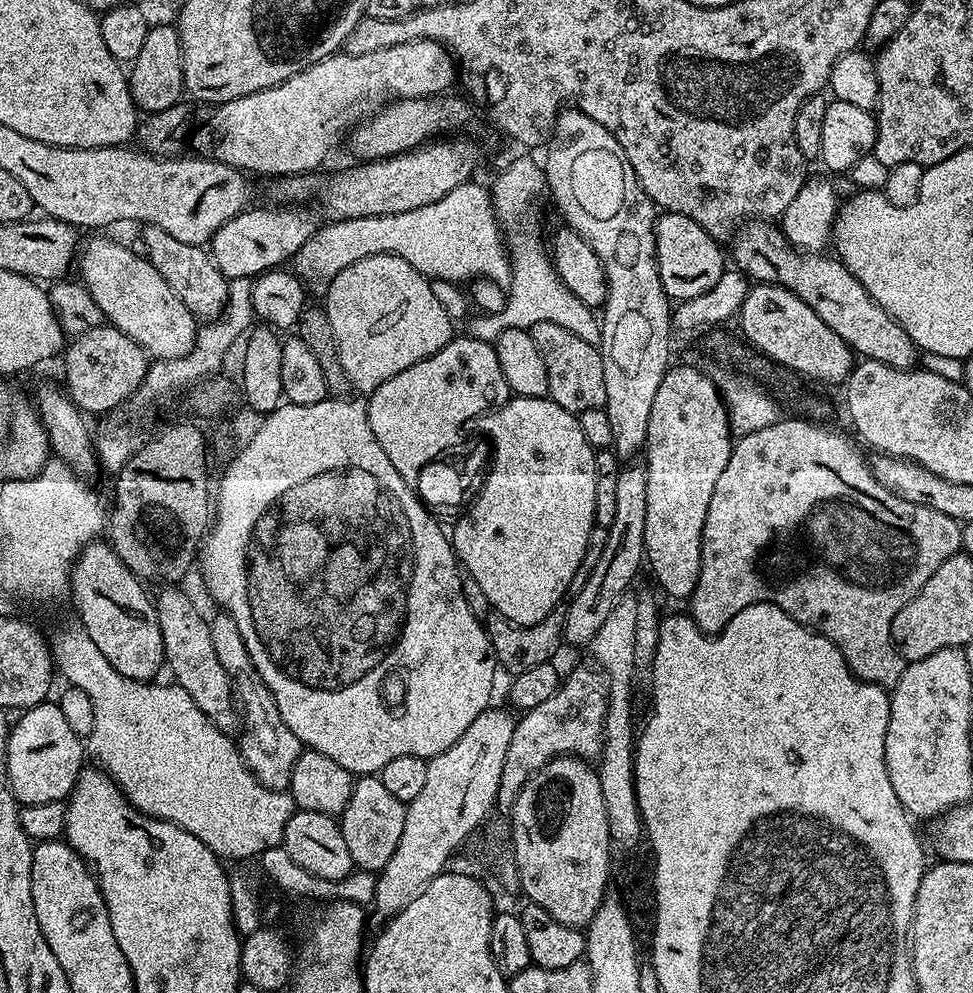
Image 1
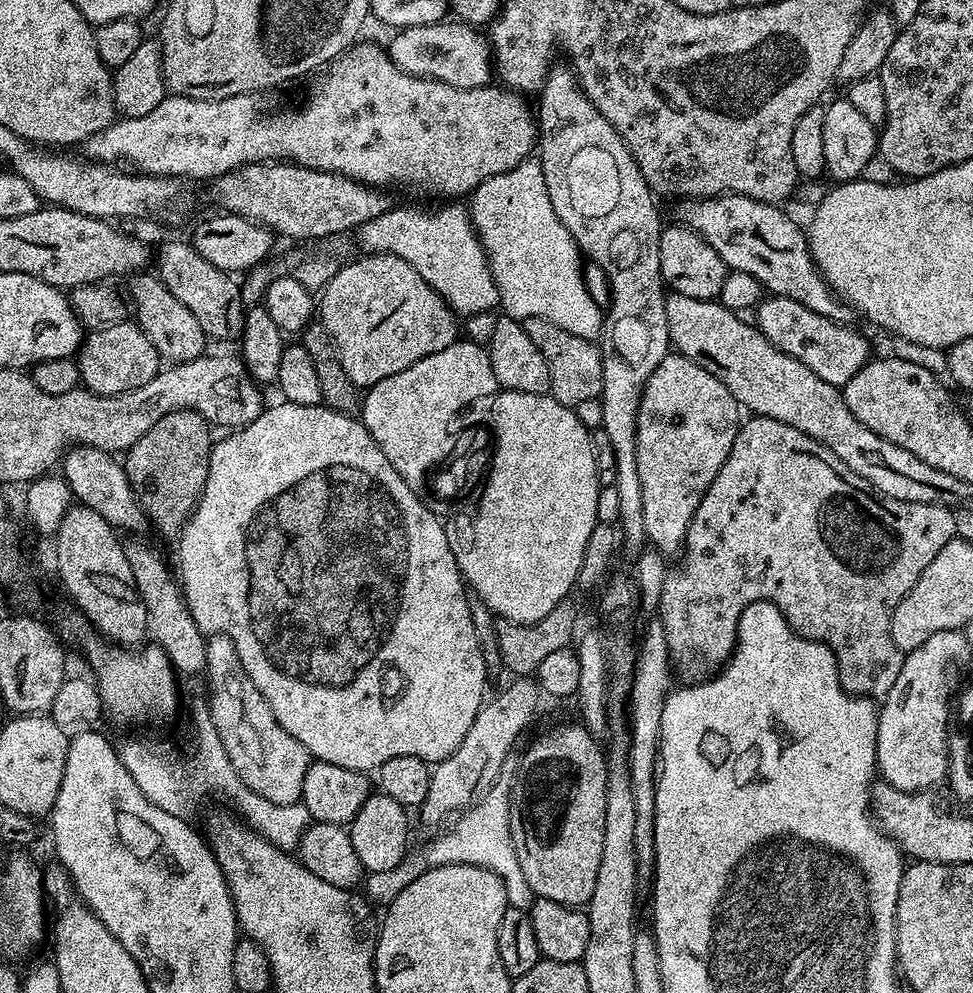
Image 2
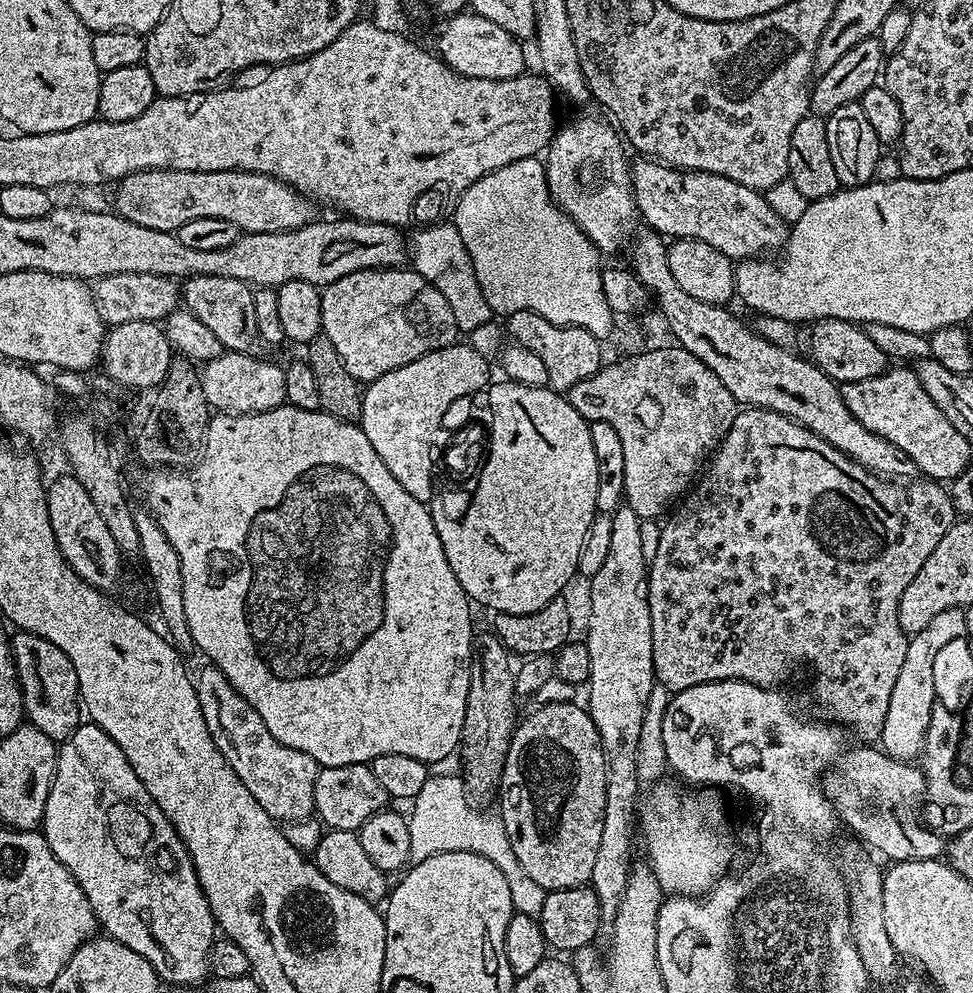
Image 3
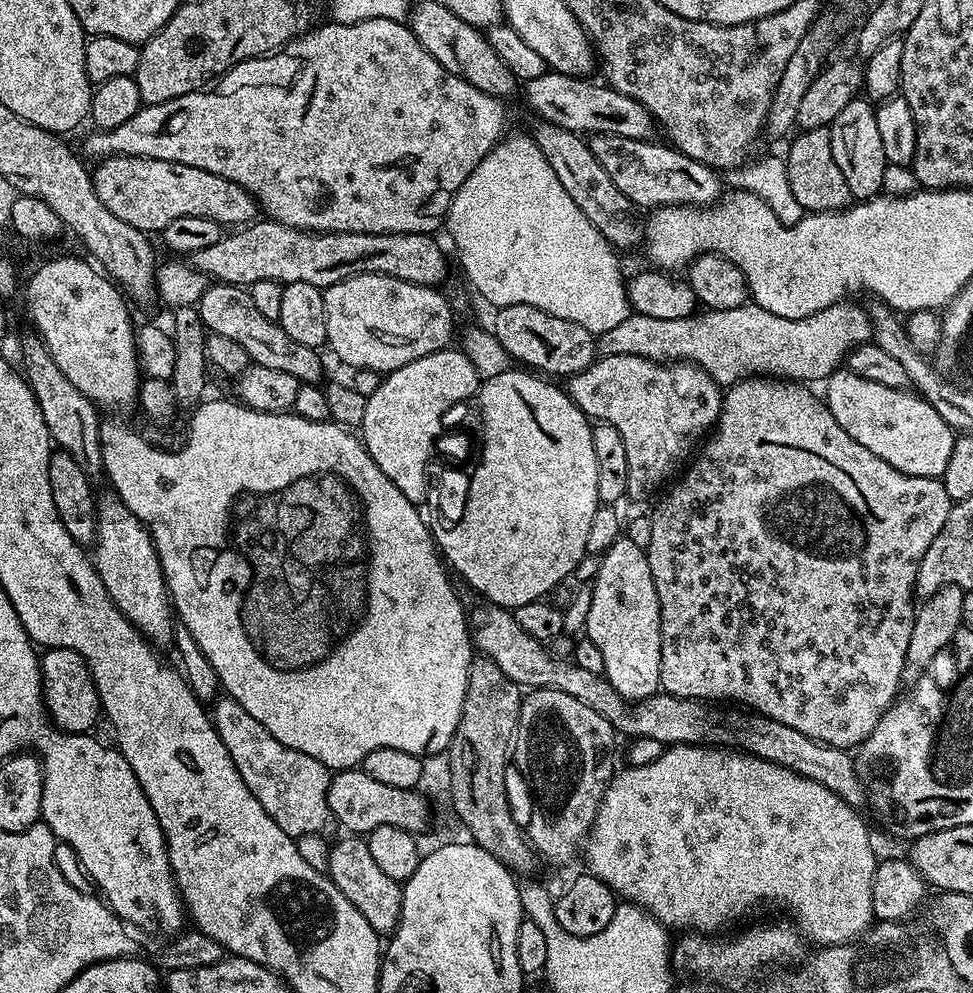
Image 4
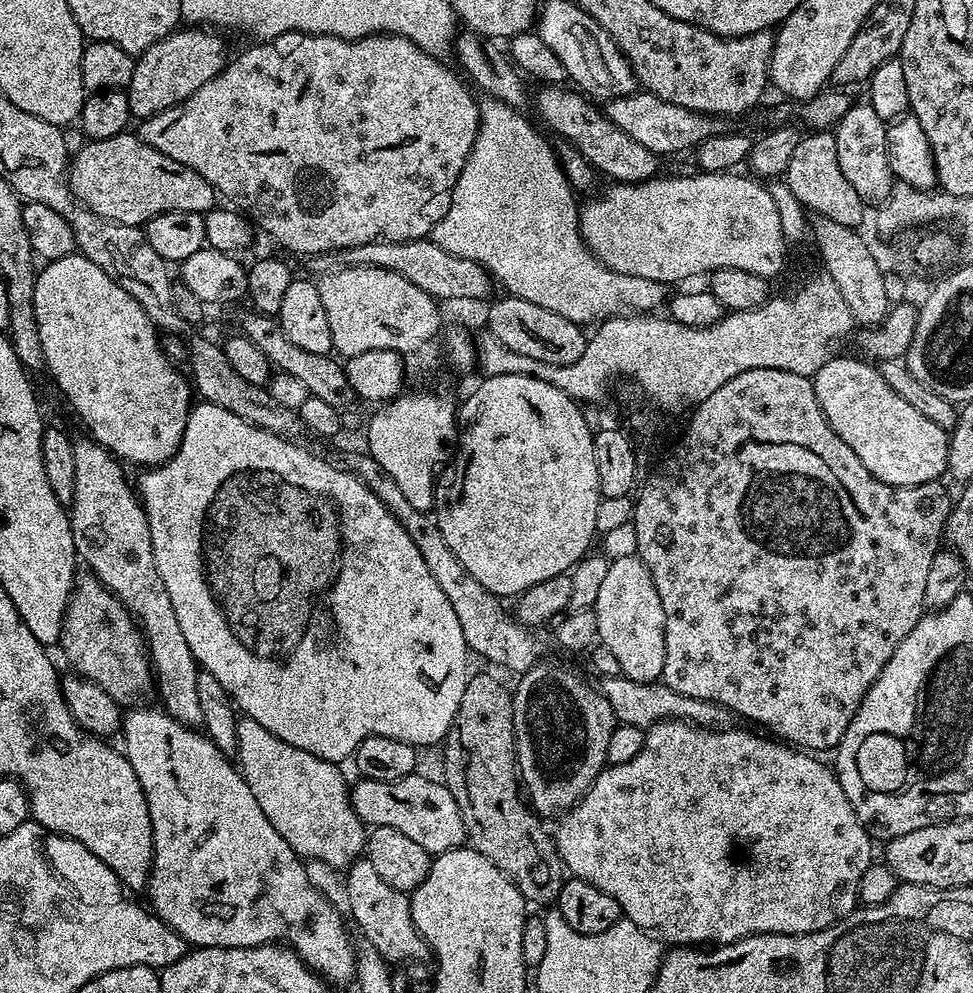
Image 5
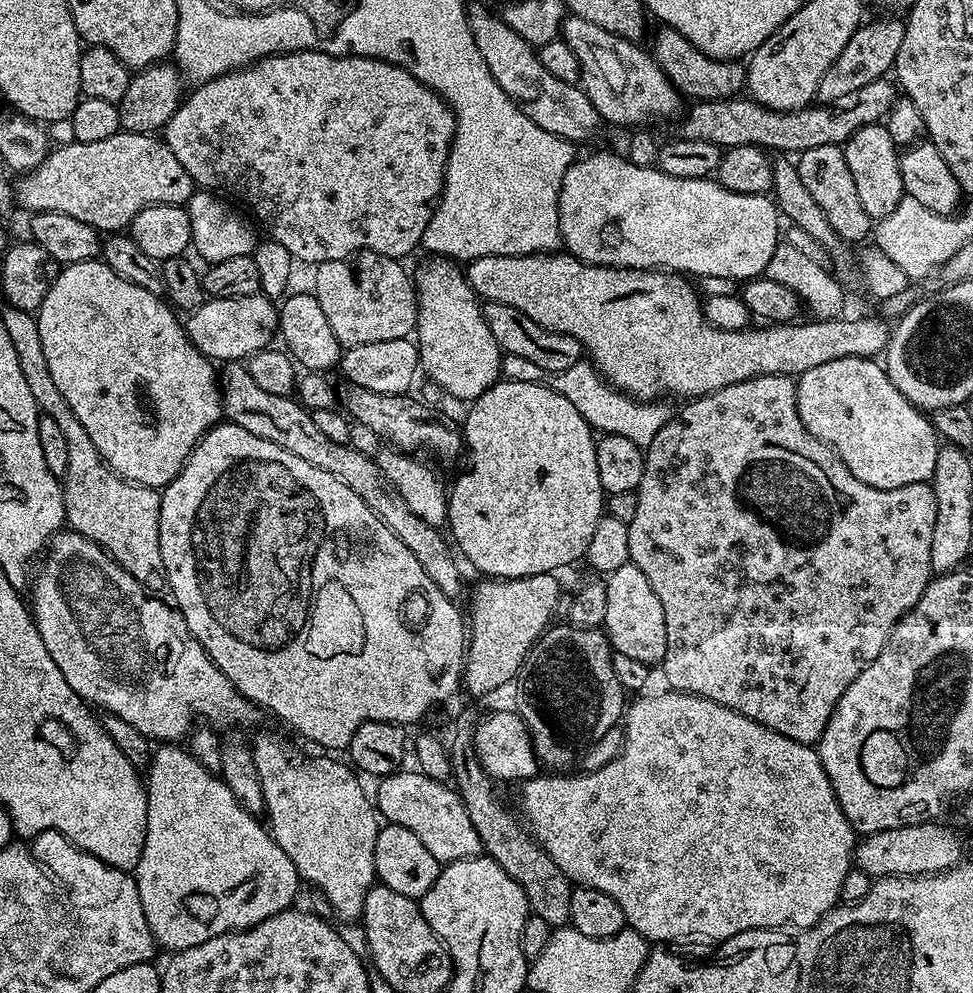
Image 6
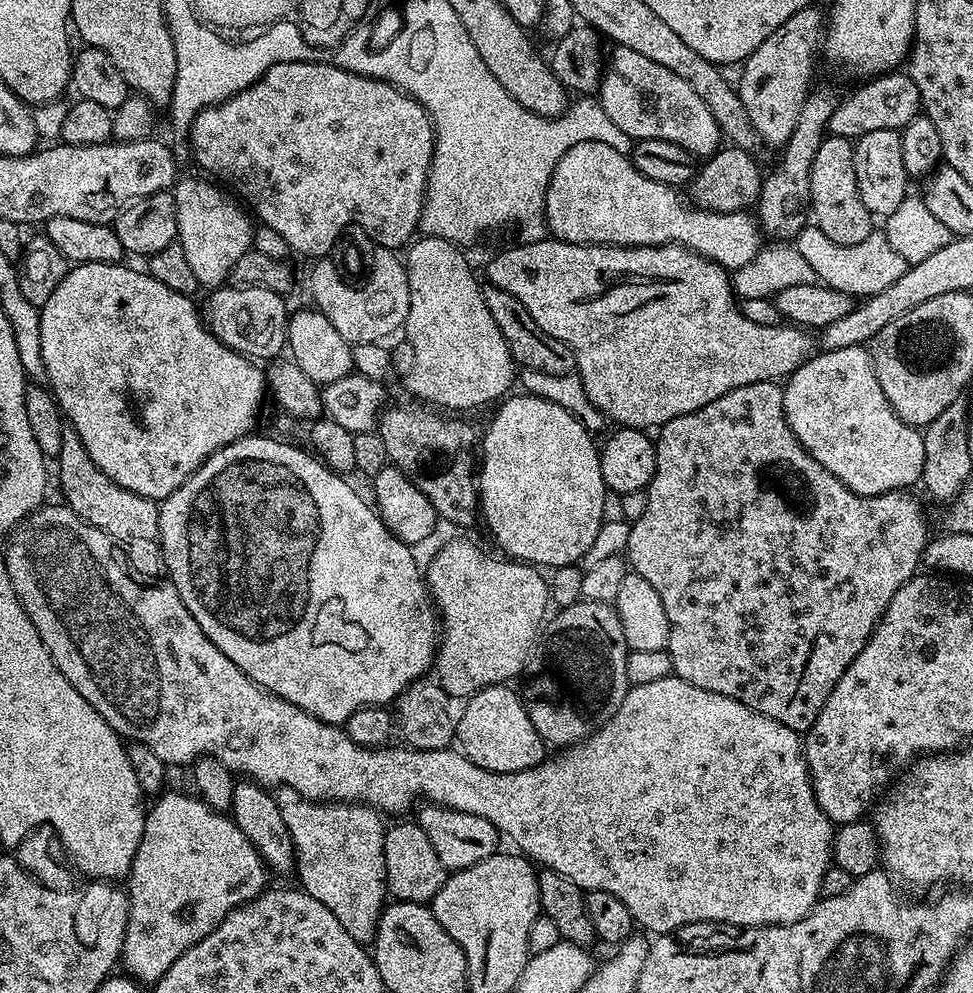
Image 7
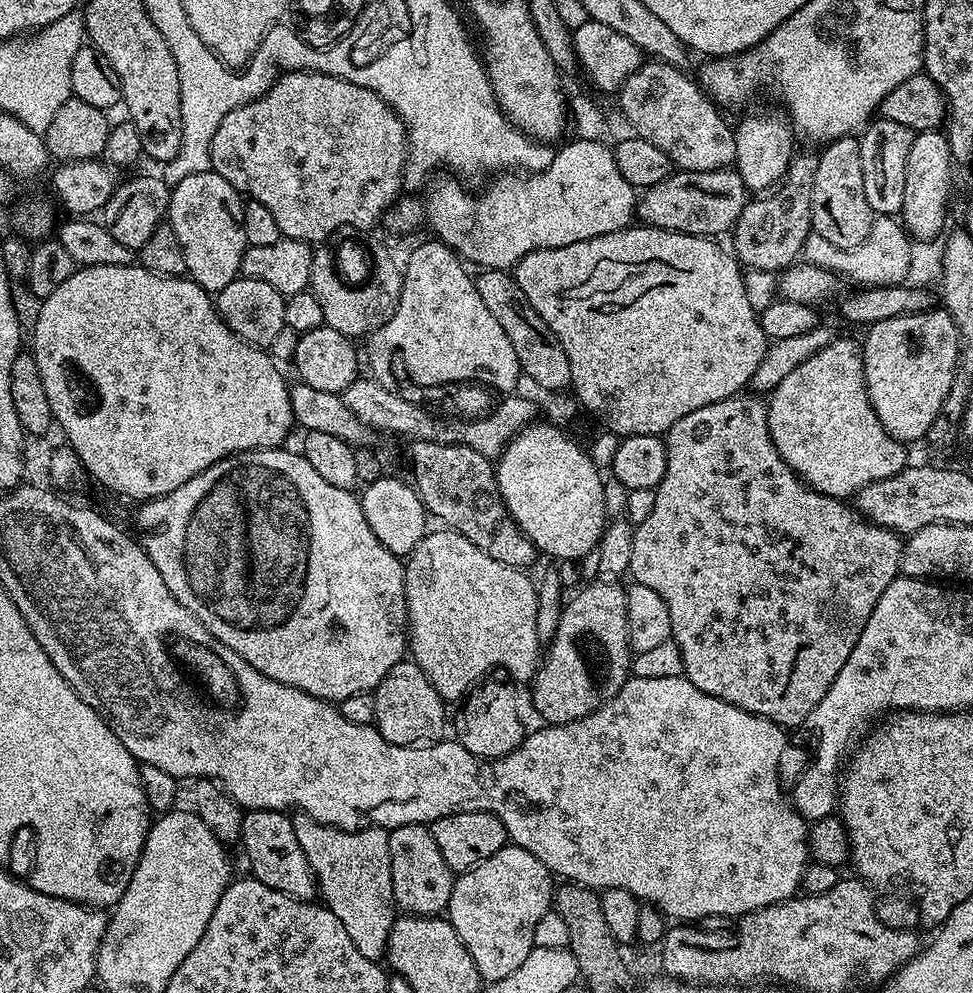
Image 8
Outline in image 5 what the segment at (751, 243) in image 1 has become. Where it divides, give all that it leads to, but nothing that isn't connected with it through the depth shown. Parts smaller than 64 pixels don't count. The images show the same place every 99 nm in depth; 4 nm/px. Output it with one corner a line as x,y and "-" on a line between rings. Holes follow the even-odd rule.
544,86
539,90
541,92
534,96
534,106
536,102
536,112
541,120
539,123
549,133
557,132
561,141
575,146
597,173
604,175
605,172
609,181
622,184
640,184
657,175
658,157
646,150
642,142
634,142
630,134
618,130
618,126
614,126
614,122
610,122
610,118
589,97
568,86

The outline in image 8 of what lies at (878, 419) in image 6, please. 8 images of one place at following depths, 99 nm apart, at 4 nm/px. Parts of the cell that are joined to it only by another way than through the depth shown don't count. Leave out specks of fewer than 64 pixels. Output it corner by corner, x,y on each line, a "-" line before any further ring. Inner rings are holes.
833,338
826,347
818,350
818,354
806,358
806,362
802,362
802,366
790,370
790,374
786,374
786,378
782,378
782,382
778,382
778,386
767,397
766,403
768,406
768,433
772,439
772,445
778,450
780,457
796,471
797,476
803,479
804,483
809,484
810,487
822,494
837,498
855,497
857,492
870,486
870,482
882,482
882,478
890,478
894,474
898,474
909,463
908,452
904,449
907,447
901,441
895,440
890,434
886,434
882,422
878,422
878,414
870,402
868,387
864,381
864,353
857,341
855,344
852,340

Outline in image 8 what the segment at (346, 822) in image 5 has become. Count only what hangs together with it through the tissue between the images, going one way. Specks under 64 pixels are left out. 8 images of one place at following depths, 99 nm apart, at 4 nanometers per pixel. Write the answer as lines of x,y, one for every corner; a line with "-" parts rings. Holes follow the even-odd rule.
296,812
292,816
292,825
298,843
302,850
306,850
306,858
310,858
310,866
314,866
323,903
336,915
338,922
346,926
346,934
350,934
350,942
358,946
362,958
383,961
390,930
398,919
388,832
382,828
360,828
357,832
347,832
331,828
328,824
319,824
304,812

